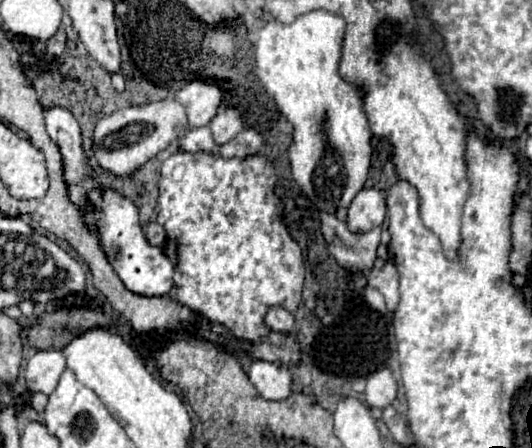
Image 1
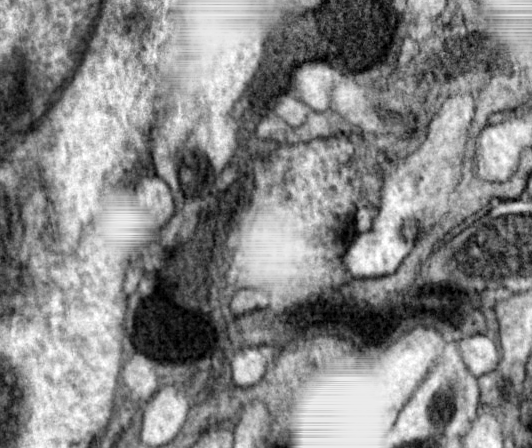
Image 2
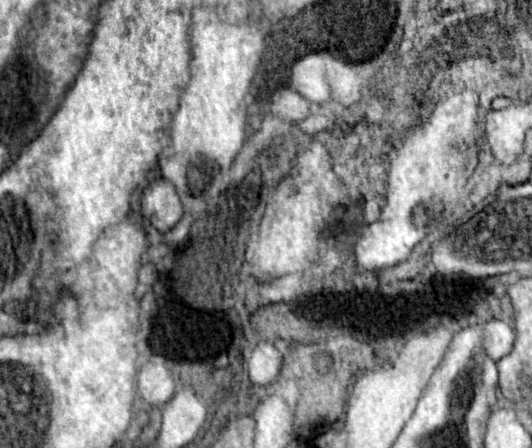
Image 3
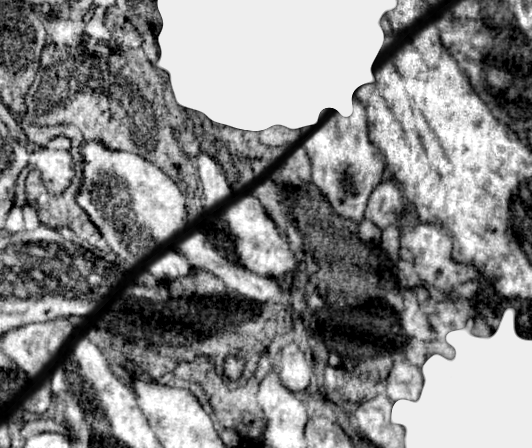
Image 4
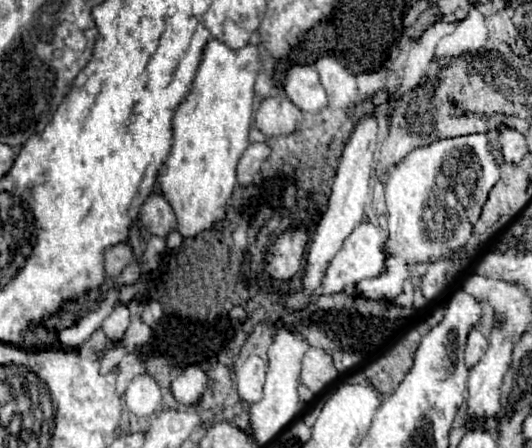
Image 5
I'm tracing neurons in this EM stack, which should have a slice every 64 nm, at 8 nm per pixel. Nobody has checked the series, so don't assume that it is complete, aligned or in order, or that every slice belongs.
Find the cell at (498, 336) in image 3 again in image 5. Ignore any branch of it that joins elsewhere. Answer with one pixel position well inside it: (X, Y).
(477, 346)

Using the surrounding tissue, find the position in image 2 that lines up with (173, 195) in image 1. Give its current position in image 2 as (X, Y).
(347, 179)

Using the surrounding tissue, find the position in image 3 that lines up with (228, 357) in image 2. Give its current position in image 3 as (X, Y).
(244, 354)

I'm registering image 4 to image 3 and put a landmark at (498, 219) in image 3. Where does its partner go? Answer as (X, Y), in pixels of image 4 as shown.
(73, 259)

